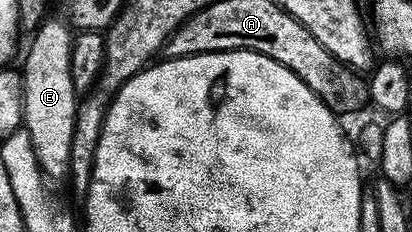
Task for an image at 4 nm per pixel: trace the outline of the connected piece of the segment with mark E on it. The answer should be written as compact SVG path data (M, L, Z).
M47 19L38 26L33 34L34 42L26 53L26 66L20 69L24 128L32 139L38 165L51 182L65 182L70 176L72 135L80 104L79 94L74 92L70 70L75 34L71 26L62 21Z

